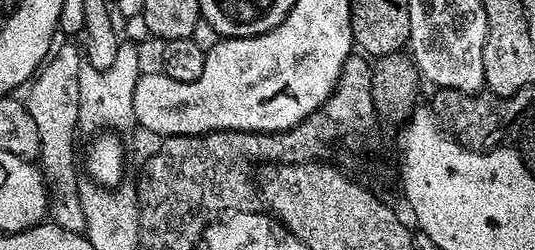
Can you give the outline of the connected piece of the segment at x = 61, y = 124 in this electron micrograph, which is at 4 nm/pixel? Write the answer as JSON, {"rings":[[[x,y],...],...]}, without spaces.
{"rings":[[[66,41],[41,66],[27,88],[24,97],[30,117],[38,127],[40,152],[38,159],[49,190],[49,218],[64,230],[84,233],[85,221],[79,199],[80,177],[76,173],[74,137],[78,135],[78,103],[80,101],[80,71],[84,66],[81,48]]]}

